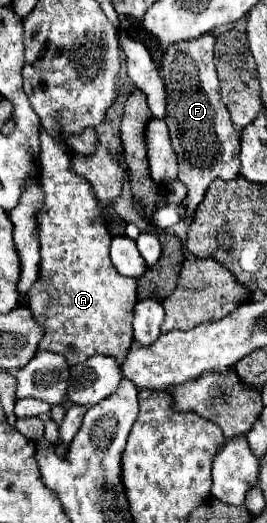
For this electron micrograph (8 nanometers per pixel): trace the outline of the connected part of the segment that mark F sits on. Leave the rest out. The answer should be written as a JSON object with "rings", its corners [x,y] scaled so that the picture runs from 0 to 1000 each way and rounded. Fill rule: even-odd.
{"rings":[[[760,65],[730,76],[640,84],[610,107],[610,153],[625,168],[625,241],[640,275],[670,302],[670,344],[708,359],[700,409],[723,413],[783,352],[813,340],[873,344],[895,333],[895,252],[828,195],[820,157],[798,115],[805,65]]]}

